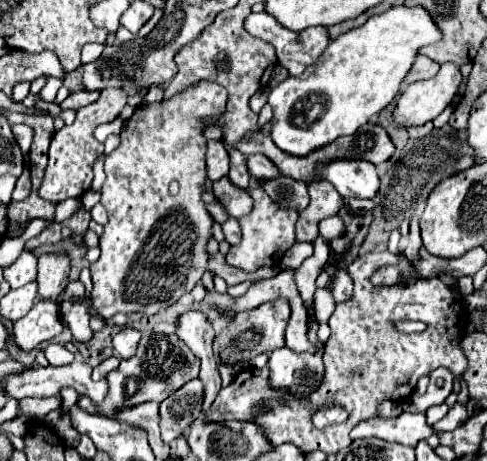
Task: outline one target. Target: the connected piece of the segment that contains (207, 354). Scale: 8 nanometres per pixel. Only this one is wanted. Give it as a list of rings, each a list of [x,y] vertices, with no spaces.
[[[185,312],[179,318],[177,336],[191,348],[191,352],[201,362],[199,378],[205,384],[203,410],[207,410],[217,396],[217,362],[215,362],[213,348],[211,348],[213,338],[215,338],[215,330],[203,312]]]

